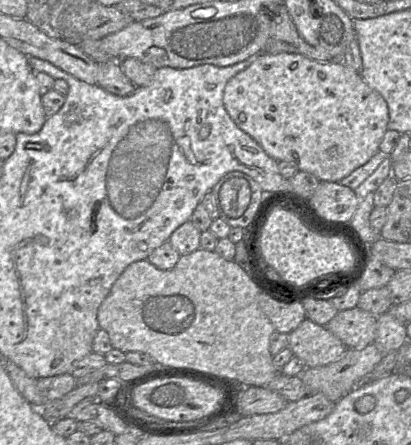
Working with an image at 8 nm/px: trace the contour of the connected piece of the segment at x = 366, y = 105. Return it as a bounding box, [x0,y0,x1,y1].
[223,53,389,182]

